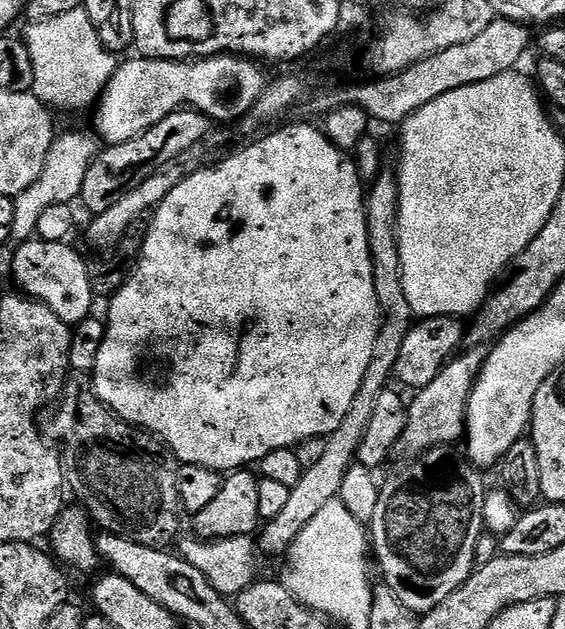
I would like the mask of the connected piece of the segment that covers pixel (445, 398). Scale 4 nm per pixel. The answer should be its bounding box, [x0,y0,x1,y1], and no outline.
[400,346,489,454]

